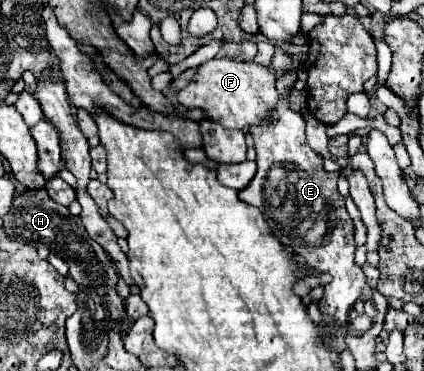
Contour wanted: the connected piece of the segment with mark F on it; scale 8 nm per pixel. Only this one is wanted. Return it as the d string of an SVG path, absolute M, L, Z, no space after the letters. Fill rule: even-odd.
M208 60L198 68L198 74L192 84L188 84L178 94L178 102L186 110L202 110L204 118L230 128L248 128L248 126L264 126L272 120L272 110L278 104L278 90L274 86L274 74L258 66L256 62L232 62L224 60Z

